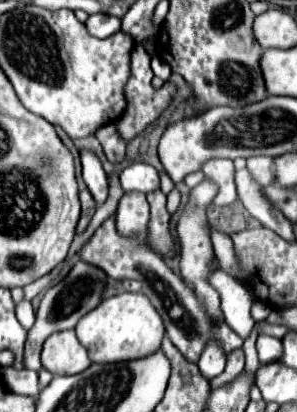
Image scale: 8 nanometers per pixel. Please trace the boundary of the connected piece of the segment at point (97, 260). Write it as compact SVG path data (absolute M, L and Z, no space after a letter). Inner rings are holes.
M111 216L109 220L105 220L97 228L97 232L79 250L79 256L85 262L105 270L107 276L113 278L113 280L125 280L125 278L139 280L143 284L143 294L147 294L147 298L159 310L169 340L175 344L175 348L185 358L189 358L189 362L197 362L199 360L201 350L207 344L207 338L211 338L211 334L217 334L217 338L221 340L221 346L223 346L223 350L227 354L231 350L241 348L241 344L243 344L241 336L235 334L227 324L223 324L219 328L213 328L209 318L207 318L207 314L201 310L195 292L181 278L177 278L177 274L151 248L139 246L135 240L131 242L129 238L123 238L123 236L117 234L117 230L115 230L115 216Z

